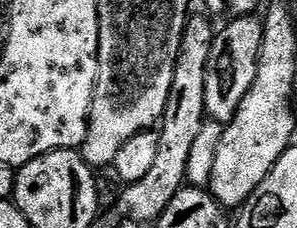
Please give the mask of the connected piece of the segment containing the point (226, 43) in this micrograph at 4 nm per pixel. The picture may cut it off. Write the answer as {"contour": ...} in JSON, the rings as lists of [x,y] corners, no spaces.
{"contour":[[[234,17],[226,28],[219,30],[214,36],[212,53],[208,53],[208,65],[204,73],[204,105],[207,116],[218,125],[232,121],[240,101],[244,101],[244,93],[252,89],[252,81],[256,81],[256,69],[262,44],[262,19],[258,17]]]}

